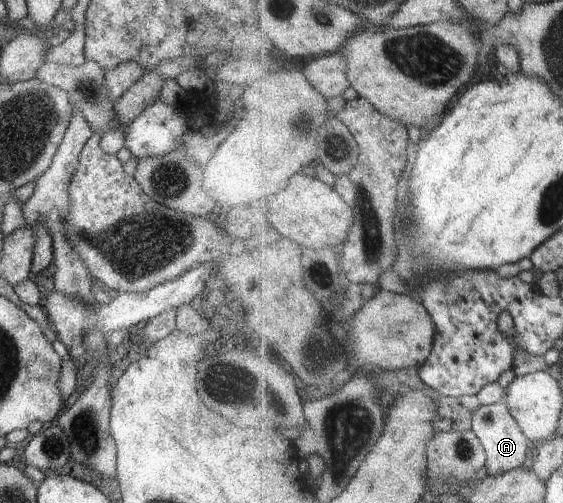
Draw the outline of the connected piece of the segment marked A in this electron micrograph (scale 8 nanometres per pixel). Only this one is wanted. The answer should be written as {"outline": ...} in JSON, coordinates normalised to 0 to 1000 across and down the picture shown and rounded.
{"outline":[[[897,799],[886,803],[856,805],[838,831],[837,859],[849,867],[863,895],[863,940],[869,944],[886,944],[892,938],[902,938],[917,930],[925,930],[927,922],[940,911],[947,895],[945,879],[934,869],[934,863],[924,853],[920,839],[909,829]]]}

